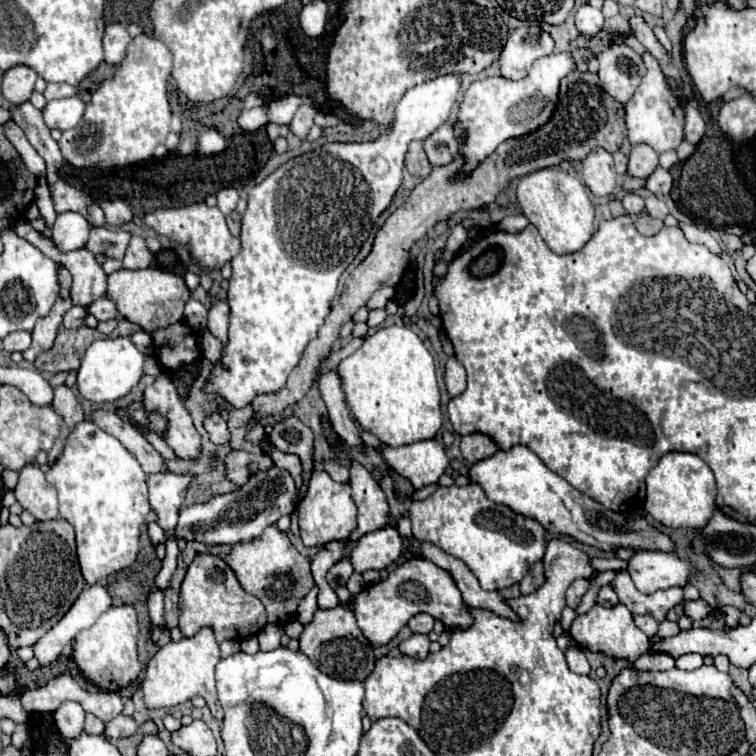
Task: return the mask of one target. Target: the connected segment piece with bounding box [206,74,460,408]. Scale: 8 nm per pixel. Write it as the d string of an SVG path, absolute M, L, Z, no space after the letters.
M442 74L436 76L434 80L422 82L414 88L410 88L404 98L400 100L400 104L396 106L396 120L390 128L388 134L382 134L378 140L374 142L366 142L366 144L324 144L316 150L310 150L294 160L288 160L284 166L280 166L278 170L274 170L264 182L256 184L250 194L248 194L248 208L242 216L242 250L238 256L232 258L232 278L230 278L230 288L228 288L228 306L230 306L230 332L228 332L228 346L222 350L222 364L226 366L226 370L216 364L216 368L212 370L212 378L206 386L206 392L214 392L220 394L228 404L242 408L246 404L250 404L254 400L254 396L264 394L264 392L276 392L286 384L288 374L292 372L292 368L298 364L300 360L300 352L304 352L304 344L308 344L308 340L312 340L312 336L316 336L320 324L324 322L324 318L328 316L330 310L330 302L336 296L336 288L338 288L338 278L340 274L346 270L346 266L354 260L354 256L358 254L362 242L366 240L366 236L372 230L372 224L376 222L376 218L382 214L382 210L386 210L392 202L392 196L396 194L396 190L402 184L402 168L404 168L404 154L408 150L408 142L410 140L426 140L440 124L444 124L450 118L450 112L458 100L458 92L460 92L460 74Z

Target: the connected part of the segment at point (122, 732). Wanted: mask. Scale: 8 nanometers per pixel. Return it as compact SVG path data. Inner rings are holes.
M118 714L114 720L110 720L106 724L106 730L104 730L104 736L106 738L124 738L124 736L132 736L136 732L138 724L132 716L124 716L124 714Z

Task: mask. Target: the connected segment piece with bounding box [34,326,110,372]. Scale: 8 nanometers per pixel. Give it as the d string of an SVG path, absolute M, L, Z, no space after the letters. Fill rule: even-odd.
M80 326L76 330L60 328L52 348L40 352L34 360L34 366L38 370L50 370L50 372L76 370L80 368L80 360L88 344L92 344L92 340L98 338L110 338L110 336L102 336L96 328L88 328L88 326Z

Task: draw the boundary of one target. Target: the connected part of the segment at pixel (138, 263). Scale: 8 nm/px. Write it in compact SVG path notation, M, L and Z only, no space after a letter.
M132 236L130 246L128 246L128 250L126 250L126 256L124 256L124 260L122 260L124 268L126 268L126 270L142 270L142 268L148 268L150 262L152 262L152 254L150 254L150 250L146 248L144 238Z

